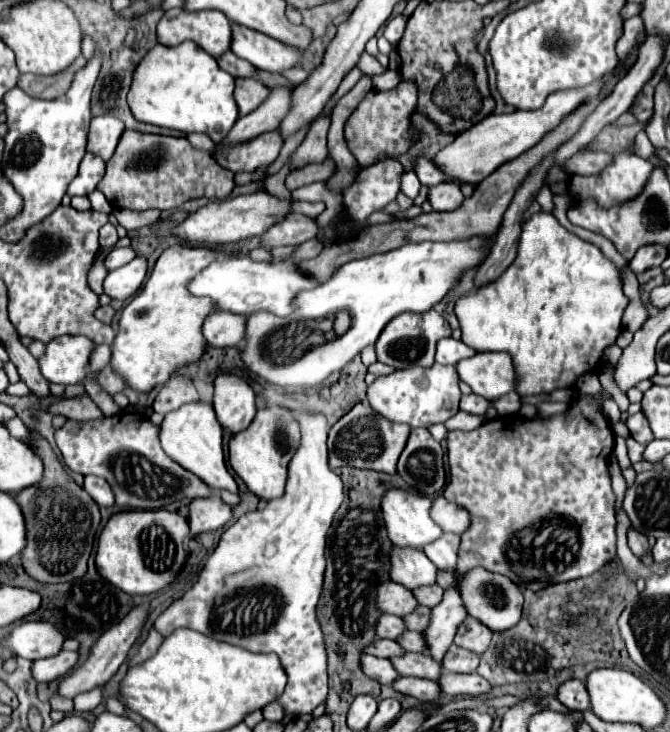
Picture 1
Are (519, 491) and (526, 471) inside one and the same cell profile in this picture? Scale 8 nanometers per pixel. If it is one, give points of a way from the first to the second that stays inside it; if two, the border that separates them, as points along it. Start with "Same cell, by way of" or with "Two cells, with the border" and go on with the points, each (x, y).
Same cell, by way of (529, 488)

